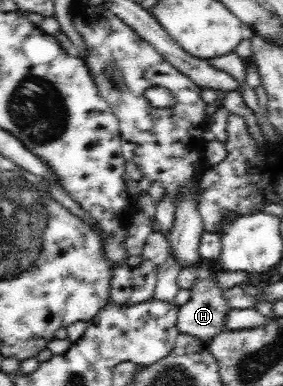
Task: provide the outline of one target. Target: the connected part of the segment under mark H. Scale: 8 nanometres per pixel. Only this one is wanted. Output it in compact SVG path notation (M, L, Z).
M215 276L199 277L190 288L190 298L178 307L178 325L180 333L198 337L210 342L215 335L225 331L225 317L229 305L223 298L226 289L217 284Z

